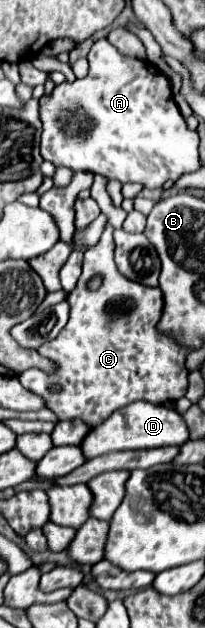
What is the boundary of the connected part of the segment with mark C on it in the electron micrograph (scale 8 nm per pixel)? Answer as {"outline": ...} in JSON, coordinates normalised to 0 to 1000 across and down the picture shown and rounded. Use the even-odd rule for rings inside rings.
{"outline":[[[517,358],[478,390],[429,396],[410,403],[410,425],[400,438],[380,444],[380,454],[361,463],[332,470],[341,482],[341,511],[302,524],[302,530],[205,549],[185,562],[224,572],[244,572],[273,581],[263,594],[224,594],[205,588],[127,588],[88,604],[117,619],[156,623],[166,629],[205,632],[224,648],[283,664],[283,670],[332,670],[332,667],[400,667],[429,677],[488,677],[517,670],[556,654],[615,648],[624,642],[654,642],[673,635],[732,639],[732,642],[820,642],[898,632],[917,619],[917,588],[907,588],[907,568],[917,568],[917,553],[878,549],[849,537],[820,530],[771,527],[771,511],[800,495],[800,476],[790,476],[790,460],[780,457],[702,457],[683,451],[654,451],[615,444],[556,422],[556,384],[546,384],[546,358]],[[488,438],[498,454],[449,463],[429,460],[429,447],[449,441]],[[244,613],[293,613],[293,626],[244,626]]]}

